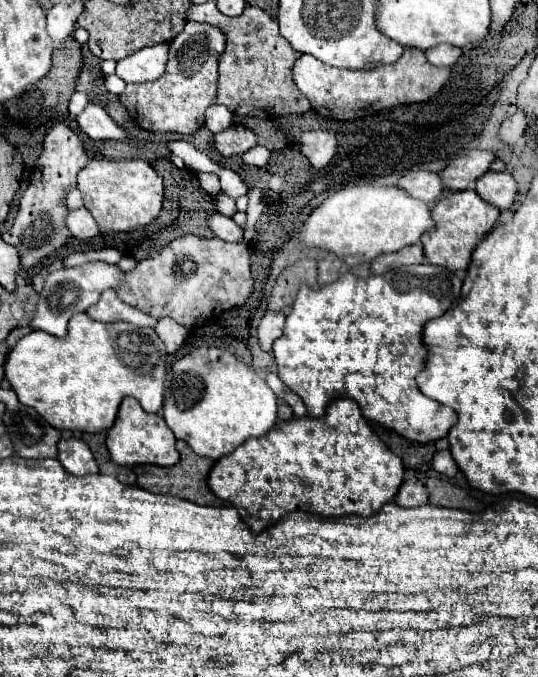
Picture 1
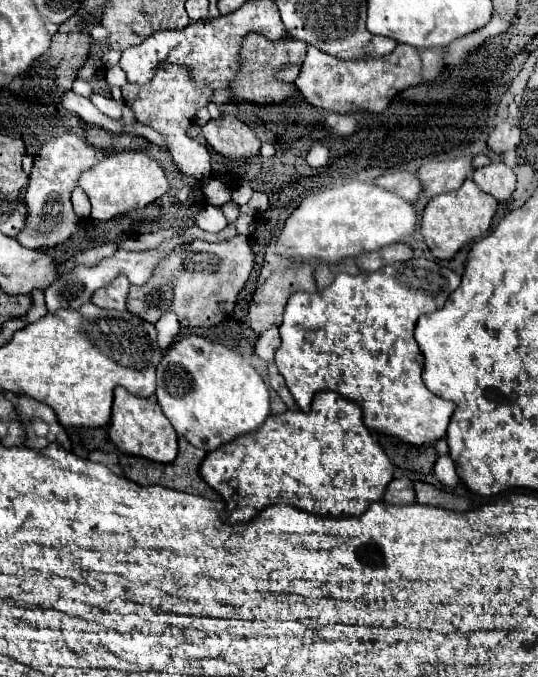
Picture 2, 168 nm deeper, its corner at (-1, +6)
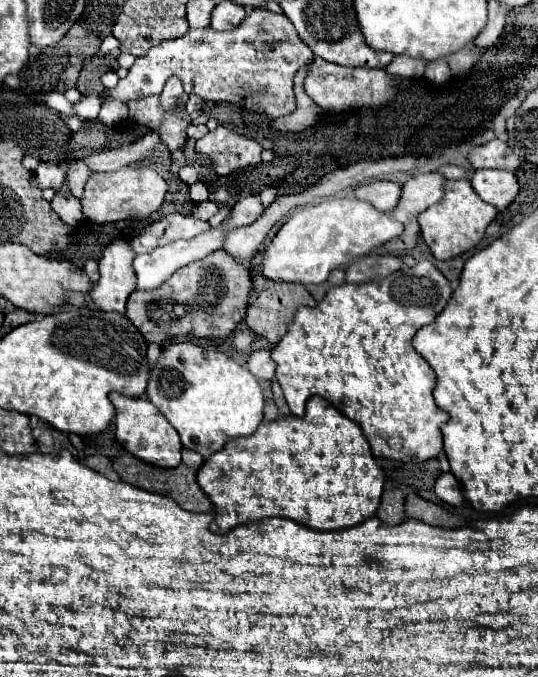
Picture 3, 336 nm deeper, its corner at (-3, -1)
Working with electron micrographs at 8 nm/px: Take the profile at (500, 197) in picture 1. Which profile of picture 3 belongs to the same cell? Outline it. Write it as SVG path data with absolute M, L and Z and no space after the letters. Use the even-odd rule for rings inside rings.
M476 169L472 187L480 195L480 199L494 205L498 211L506 209L518 195L516 175L502 169Z

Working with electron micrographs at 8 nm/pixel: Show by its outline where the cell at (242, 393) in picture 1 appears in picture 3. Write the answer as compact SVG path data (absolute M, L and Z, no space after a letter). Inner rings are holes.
M174 343L162 351L158 363L150 373L146 393L148 399L160 409L160 413L178 431L182 445L186 449L194 449L204 459L220 451L228 441L252 435L264 417L264 395L258 379L228 355L214 349L202 349L194 343Z

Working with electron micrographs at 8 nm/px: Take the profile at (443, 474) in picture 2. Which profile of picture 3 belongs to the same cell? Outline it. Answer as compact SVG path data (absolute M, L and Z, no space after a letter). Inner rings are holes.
M442 473L436 479L434 491L442 501L446 501L450 505L462 505L462 501L464 501L462 489L460 489L460 485L458 485L458 481L456 481L456 477L452 473Z

